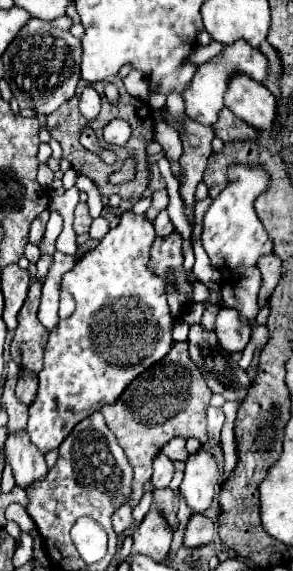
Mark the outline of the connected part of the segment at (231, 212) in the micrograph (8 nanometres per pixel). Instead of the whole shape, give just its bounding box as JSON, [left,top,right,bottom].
[202,164,274,324]

